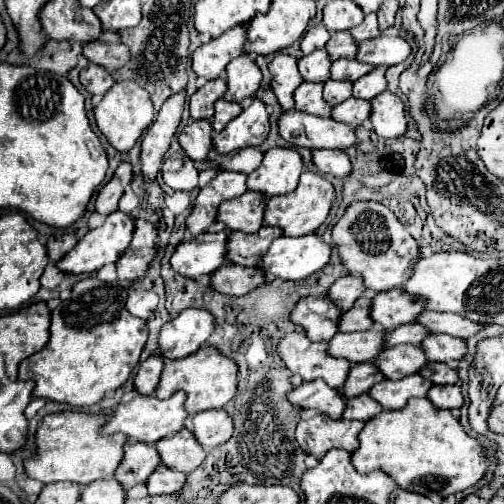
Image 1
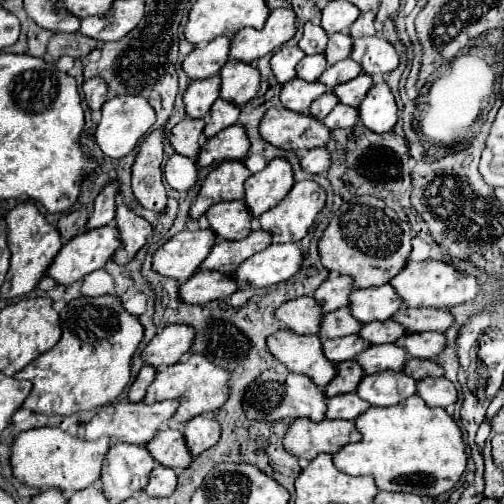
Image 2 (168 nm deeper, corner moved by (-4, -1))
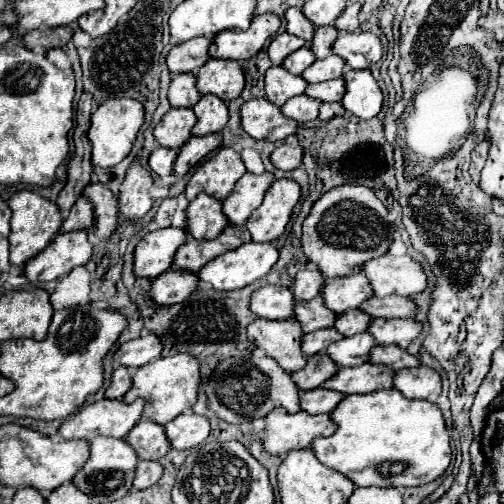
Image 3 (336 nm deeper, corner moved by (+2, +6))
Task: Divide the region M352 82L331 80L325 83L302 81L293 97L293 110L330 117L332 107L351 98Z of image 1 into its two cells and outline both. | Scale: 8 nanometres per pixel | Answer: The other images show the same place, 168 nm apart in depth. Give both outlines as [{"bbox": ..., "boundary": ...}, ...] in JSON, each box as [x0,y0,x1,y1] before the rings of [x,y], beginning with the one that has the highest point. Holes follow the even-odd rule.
[{"bbox":[323,80,352,107],"boundary":[[[331,80],[323,83],[323,102],[327,102],[330,107],[336,106],[344,102],[347,98],[351,98],[352,82]]]},{"bbox":[293,81,332,117],"boundary":[[[302,81],[296,88],[293,97],[293,110],[312,114],[313,116],[330,117],[332,107],[323,102],[323,83]]]}]

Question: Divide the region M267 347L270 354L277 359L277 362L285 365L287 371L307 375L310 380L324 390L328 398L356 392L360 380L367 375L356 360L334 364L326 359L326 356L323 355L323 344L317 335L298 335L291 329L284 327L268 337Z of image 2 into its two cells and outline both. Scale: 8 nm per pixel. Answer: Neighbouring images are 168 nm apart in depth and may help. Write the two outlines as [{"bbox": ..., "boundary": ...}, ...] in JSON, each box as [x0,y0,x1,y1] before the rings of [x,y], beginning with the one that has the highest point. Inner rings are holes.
[{"bbox":[267,327,336,390],"boundary":[[[284,327],[268,337],[267,347],[287,371],[307,375],[322,390],[334,379],[336,364],[323,355],[317,335],[298,335]]]},{"bbox":[324,360,367,398],"boundary":[[[356,360],[337,363],[335,370],[334,379],[331,379],[331,383],[328,383],[327,387],[324,388],[328,398],[356,392],[360,380],[364,379],[365,375],[367,375]]]}]

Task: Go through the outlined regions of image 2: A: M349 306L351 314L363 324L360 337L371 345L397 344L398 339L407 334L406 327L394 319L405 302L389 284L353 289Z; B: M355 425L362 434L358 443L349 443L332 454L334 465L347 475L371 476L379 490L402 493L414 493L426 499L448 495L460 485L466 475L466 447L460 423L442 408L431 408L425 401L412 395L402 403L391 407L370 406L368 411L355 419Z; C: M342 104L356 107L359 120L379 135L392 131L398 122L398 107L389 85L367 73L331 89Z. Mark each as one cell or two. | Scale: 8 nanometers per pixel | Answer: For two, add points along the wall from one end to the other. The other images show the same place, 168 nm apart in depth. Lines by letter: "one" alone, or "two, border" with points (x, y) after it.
A: two, border (393, 318), (373, 320), (363, 324)
B: one
C: two, border (376, 79), (365, 94), (357, 108)

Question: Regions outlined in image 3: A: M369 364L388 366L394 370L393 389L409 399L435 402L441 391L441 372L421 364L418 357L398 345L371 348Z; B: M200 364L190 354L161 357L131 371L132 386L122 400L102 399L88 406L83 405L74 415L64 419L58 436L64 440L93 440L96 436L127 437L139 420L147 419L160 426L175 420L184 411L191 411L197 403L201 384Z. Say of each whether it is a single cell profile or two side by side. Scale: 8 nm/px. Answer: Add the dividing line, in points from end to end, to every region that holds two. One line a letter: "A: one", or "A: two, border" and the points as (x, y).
A: two, border (421, 364), (405, 367), (394, 373)
B: two, border (121, 400), (131, 402), (140, 397), (143, 400), (142, 417)

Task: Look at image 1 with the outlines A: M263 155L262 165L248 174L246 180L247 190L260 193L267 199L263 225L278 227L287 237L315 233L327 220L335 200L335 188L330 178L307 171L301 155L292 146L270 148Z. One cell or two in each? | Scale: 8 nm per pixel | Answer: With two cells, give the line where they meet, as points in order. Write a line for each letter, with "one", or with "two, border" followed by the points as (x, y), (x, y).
A: two, border (305, 170), (300, 174), (292, 191), (266, 198)

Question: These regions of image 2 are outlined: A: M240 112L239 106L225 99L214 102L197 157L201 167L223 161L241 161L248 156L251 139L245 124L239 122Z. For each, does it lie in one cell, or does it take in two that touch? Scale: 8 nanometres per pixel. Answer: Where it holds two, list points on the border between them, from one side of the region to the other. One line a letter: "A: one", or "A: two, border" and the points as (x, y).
A: two, border (238, 122), (234, 122), (212, 136), (204, 138)

